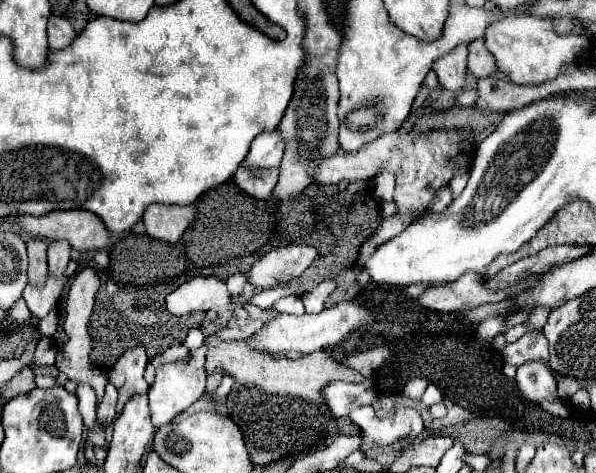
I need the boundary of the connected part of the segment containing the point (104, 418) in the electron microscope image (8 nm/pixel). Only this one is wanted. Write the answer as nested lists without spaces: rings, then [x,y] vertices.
[[[107,383],[105,395],[97,405],[97,421],[101,427],[109,427],[115,419],[115,405],[117,405],[117,389],[113,383]]]

